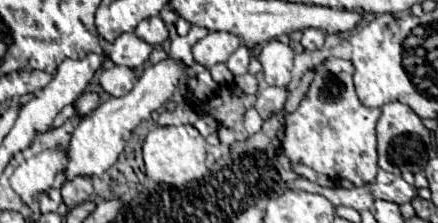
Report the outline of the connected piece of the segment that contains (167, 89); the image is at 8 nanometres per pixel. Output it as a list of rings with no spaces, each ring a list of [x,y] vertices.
[[[170,56],[162,62],[158,62],[158,64],[146,66],[142,70],[140,78],[136,80],[134,88],[126,96],[108,98],[90,116],[82,118],[82,122],[76,126],[76,130],[72,134],[72,140],[70,140],[66,178],[72,180],[76,176],[94,176],[94,174],[100,176],[110,166],[114,166],[114,162],[118,160],[120,152],[126,146],[126,140],[130,140],[132,130],[142,120],[148,120],[154,110],[158,110],[160,106],[164,106],[170,100],[182,72],[184,72],[184,64],[170,58]]]

